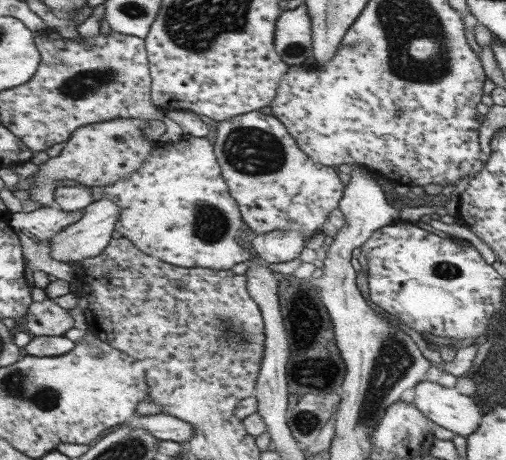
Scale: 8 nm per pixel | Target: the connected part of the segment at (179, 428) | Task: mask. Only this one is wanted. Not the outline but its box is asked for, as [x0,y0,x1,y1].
[129,413,195,441]

